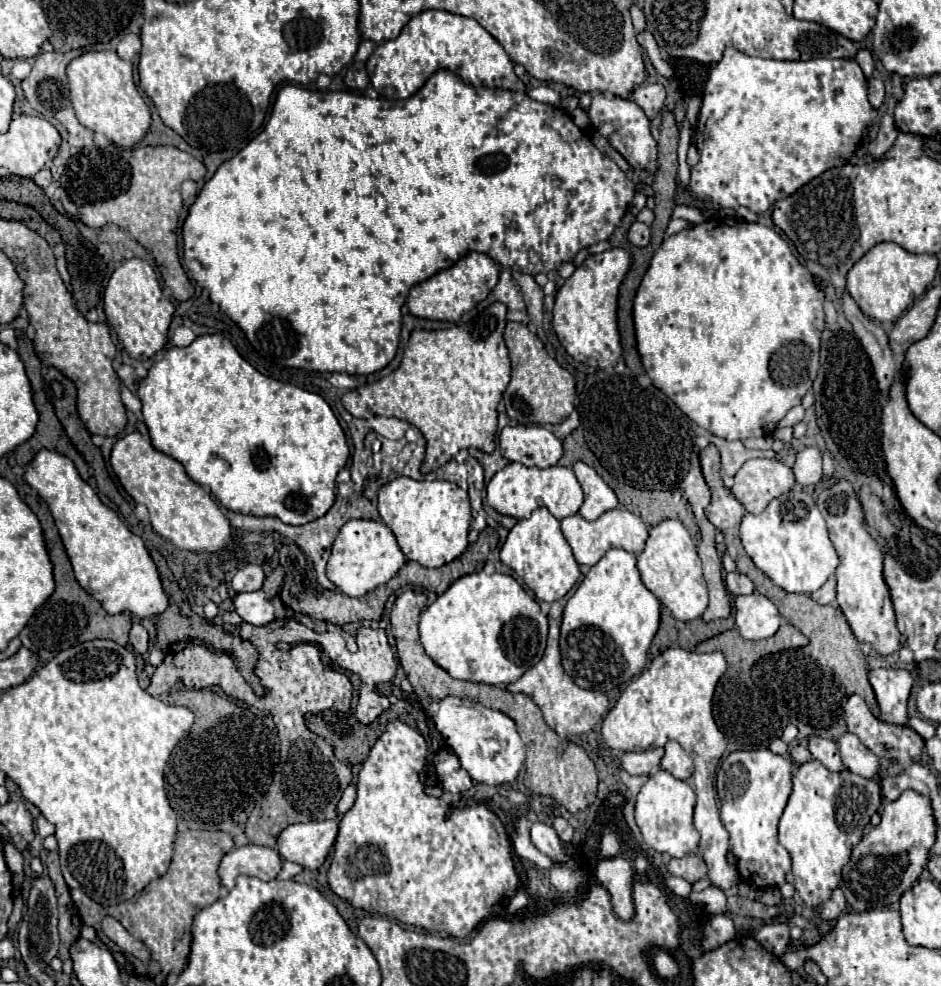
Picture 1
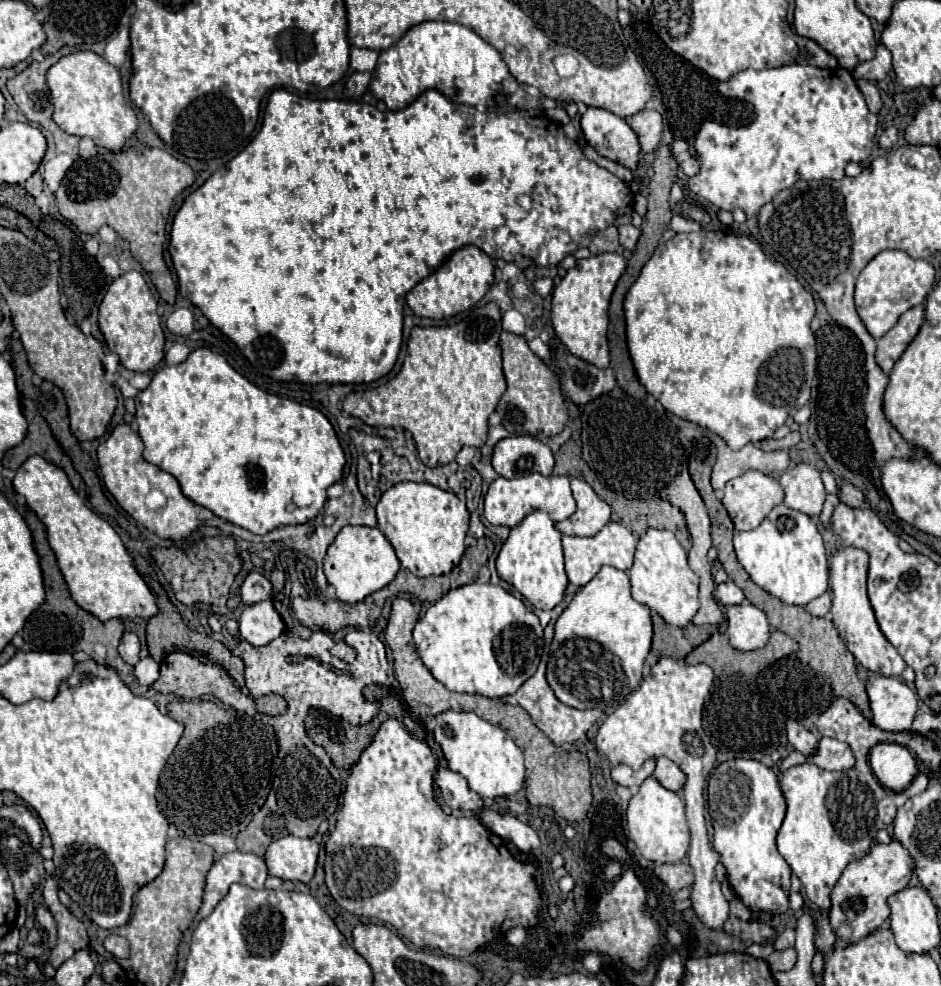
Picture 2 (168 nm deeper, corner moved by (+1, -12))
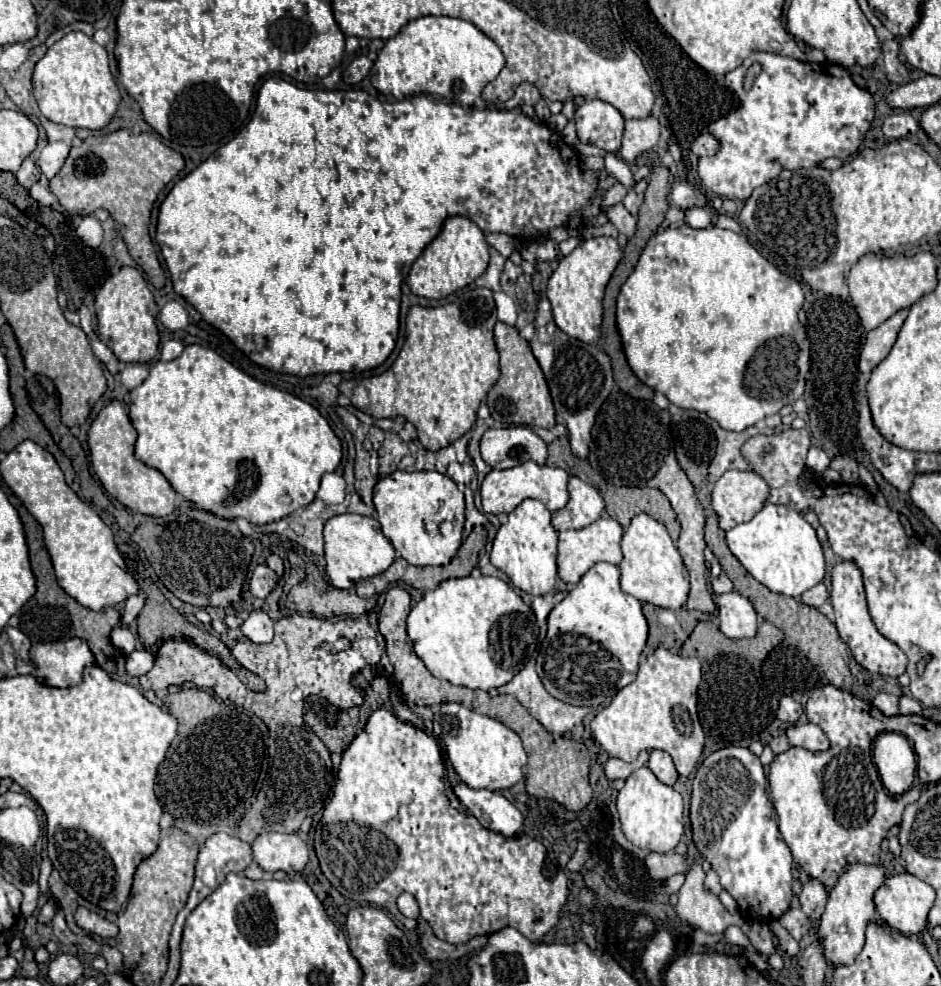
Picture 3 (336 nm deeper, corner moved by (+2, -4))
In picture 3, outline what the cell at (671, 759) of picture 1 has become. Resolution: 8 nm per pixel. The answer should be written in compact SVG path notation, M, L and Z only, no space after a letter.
M652 750L650 752L648 768L654 772L654 776L660 782L664 782L668 786L674 786L674 782L678 780L678 772L674 768L674 762L672 762L672 758L664 750Z

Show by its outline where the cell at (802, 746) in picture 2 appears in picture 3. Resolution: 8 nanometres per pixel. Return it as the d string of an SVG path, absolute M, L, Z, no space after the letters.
M782 694L778 702L780 702L780 704L778 704L776 716L778 716L782 722L786 722L786 724L798 722L798 718L800 718L800 714L802 714L800 702L796 702L796 700L794 700L792 696L788 696L788 694Z

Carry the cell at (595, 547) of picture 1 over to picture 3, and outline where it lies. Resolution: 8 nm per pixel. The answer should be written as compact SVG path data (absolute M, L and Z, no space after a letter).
M602 516L594 524L582 528L582 530L564 530L558 536L558 576L574 586L584 572L594 566L596 562L610 562L610 564L620 564L622 560L622 550L620 550L620 538L622 538L622 526L608 518Z

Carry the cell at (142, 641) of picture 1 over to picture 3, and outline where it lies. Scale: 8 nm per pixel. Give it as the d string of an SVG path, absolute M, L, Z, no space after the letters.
M114 628L112 634L110 634L110 640L124 654L130 654L134 650L134 646L136 646L136 636L128 628Z

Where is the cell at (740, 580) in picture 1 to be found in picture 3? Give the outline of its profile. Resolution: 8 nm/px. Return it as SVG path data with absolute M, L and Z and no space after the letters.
M720 574L718 578L712 578L712 590L714 594L724 594L724 592L732 592L732 582L726 574Z

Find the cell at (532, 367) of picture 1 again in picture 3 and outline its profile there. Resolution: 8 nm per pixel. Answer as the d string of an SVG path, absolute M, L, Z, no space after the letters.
M496 322L494 342L500 354L500 378L486 396L486 406L490 408L492 418L506 426L526 424L526 426L554 428L556 416L554 416L554 406L552 406L552 398L548 392L548 384L544 380L544 374L536 358L530 352L528 342L520 338L514 326L508 326L504 322Z

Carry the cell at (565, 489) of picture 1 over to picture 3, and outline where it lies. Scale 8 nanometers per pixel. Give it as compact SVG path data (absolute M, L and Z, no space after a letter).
M532 460L514 466L514 468L506 468L506 470L492 470L486 474L484 482L482 482L482 506L484 512L488 514L502 514L502 512L512 512L522 500L526 498L534 498L540 500L550 512L556 512L560 508L564 508L568 504L568 472L562 468L552 468L552 466L538 466Z

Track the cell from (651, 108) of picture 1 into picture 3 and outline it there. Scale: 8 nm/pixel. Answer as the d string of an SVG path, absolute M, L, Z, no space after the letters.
M648 116L642 120L626 120L618 156L622 160L630 162L636 156L652 150L656 146L658 138L660 138L660 124L654 116Z

